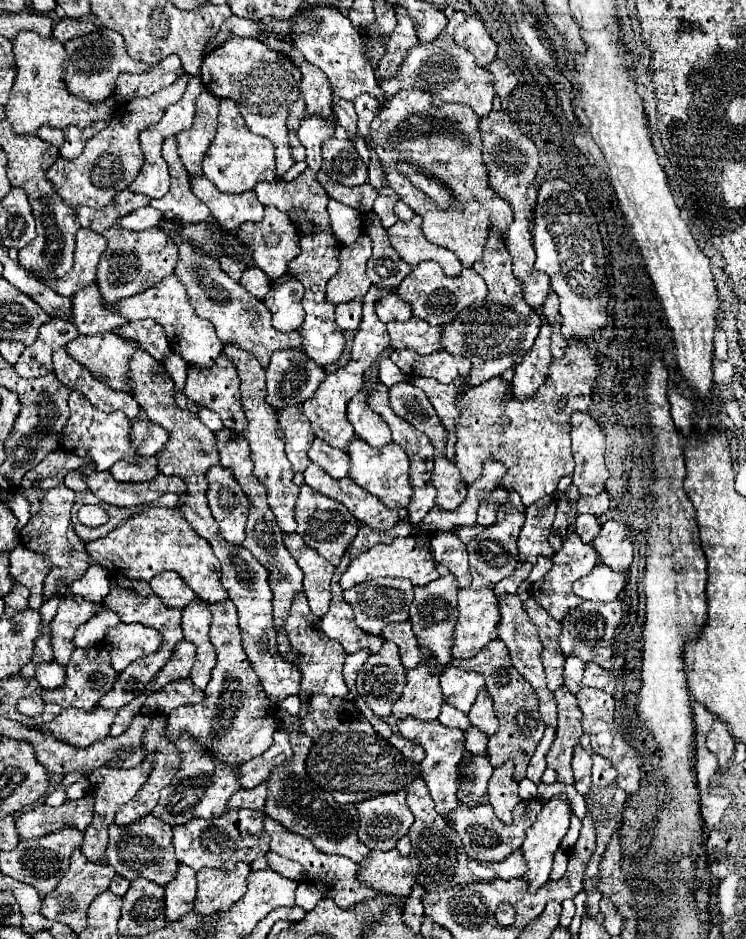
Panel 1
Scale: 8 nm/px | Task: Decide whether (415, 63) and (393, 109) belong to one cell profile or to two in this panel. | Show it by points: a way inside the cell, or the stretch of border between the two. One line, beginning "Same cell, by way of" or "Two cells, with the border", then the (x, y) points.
Two cells, with the border (370, 124), (376, 117), (376, 114), (384, 107), (384, 104), (391, 97), (395, 96), (395, 93), (410, 89), (423, 90), (431, 95)

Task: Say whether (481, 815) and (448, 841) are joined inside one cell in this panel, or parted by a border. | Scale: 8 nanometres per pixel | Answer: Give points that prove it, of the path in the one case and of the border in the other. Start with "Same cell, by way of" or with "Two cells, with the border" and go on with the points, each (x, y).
Two cells, with the border (444, 817), (447, 823), (452, 824), (455, 831), (458, 832), (464, 850), (472, 860), (486, 864), (498, 863), (506, 860), (516, 850)

